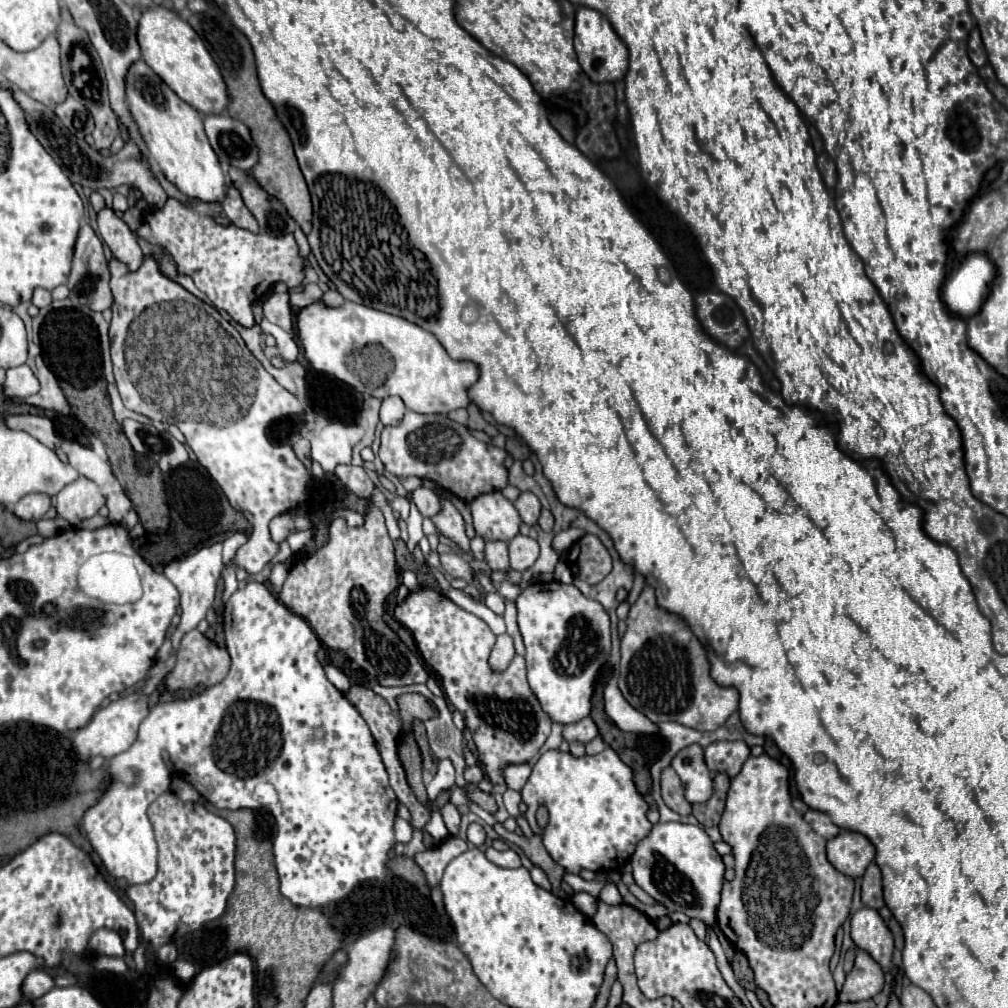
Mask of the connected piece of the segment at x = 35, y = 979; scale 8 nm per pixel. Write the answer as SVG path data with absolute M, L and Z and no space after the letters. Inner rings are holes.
M33 971L23 983L23 997L33 1001L33 997L41 997L53 987L55 987L55 981L47 971Z

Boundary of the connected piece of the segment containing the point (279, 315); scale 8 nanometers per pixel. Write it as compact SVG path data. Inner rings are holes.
M271 293L263 303L263 315L271 323L281 325L287 333L293 333L291 309L289 309L289 293Z

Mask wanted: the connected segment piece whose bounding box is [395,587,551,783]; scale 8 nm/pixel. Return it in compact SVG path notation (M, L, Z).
M431 587L409 591L405 601L395 607L395 619L411 631L425 663L441 675L441 685L449 701L463 713L473 733L491 783L503 783L501 769L511 763L529 761L551 733L551 719L527 685L525 659L515 655L507 671L491 671L487 659L495 643L495 633L483 619L461 609Z

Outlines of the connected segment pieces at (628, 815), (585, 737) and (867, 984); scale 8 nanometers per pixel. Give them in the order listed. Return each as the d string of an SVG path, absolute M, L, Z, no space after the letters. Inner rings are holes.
M605 747L599 755L585 753L583 757L575 757L569 751L563 753L559 749L545 751L535 763L533 773L529 775L525 787L521 789L521 797L527 803L525 819L529 821L533 833L543 837L547 853L567 873L579 873L581 869L591 869L591 871L621 869L633 855L637 843L643 841L653 829L651 821L647 819L649 805L633 783L633 769L627 767L611 747ZM539 805L547 805L549 809L549 825L545 829L539 829L535 821L535 811Z
M585 717L577 723L569 723L563 729L563 739L567 739L569 743L573 741L581 741L581 743L589 743L593 737L597 737L597 725L593 723L591 717Z
M857 949L855 965L847 973L847 979L839 993L839 1003L873 999L881 991L883 983L885 983L883 969L875 963L875 959L867 951Z

